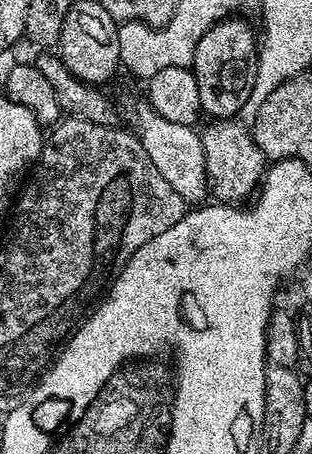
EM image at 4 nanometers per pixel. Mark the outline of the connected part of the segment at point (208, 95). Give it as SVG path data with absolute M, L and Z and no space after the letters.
M229 16L223 22L214 23L194 48L190 69L198 80L200 109L212 120L235 119L242 104L250 100L250 88L254 88L258 68L258 34L242 19L240 16Z

